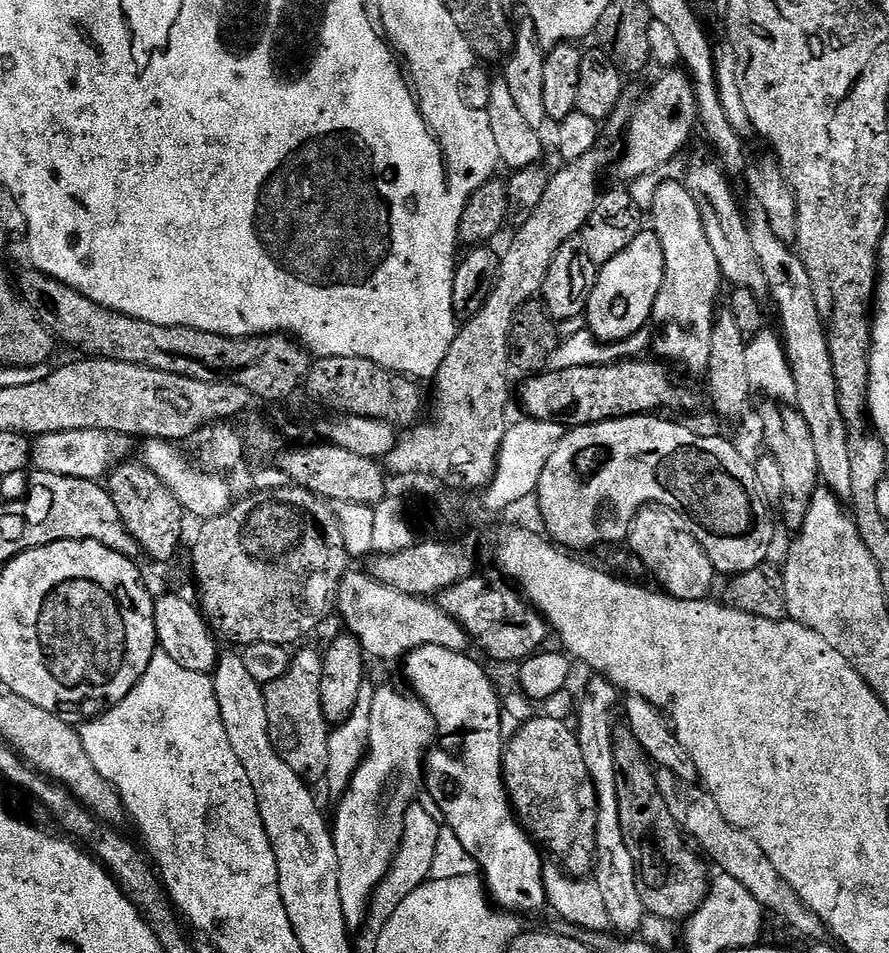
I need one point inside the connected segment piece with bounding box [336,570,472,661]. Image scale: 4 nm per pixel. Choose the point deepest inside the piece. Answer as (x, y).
(389, 625)

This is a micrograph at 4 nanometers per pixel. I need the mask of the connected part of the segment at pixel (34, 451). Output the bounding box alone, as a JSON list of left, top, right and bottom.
[31,429,131,481]

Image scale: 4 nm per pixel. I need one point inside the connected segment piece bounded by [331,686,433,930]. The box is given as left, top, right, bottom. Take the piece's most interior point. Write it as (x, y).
(393, 767)

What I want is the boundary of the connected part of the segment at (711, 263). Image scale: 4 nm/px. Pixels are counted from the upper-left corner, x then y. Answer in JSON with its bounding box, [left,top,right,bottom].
[652,184,722,373]

